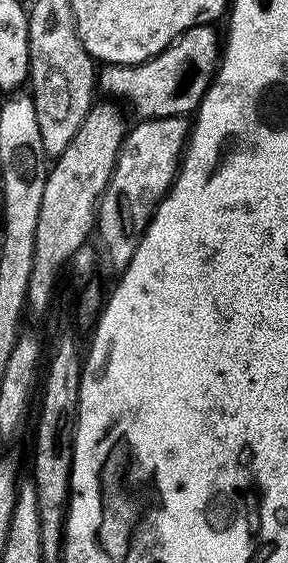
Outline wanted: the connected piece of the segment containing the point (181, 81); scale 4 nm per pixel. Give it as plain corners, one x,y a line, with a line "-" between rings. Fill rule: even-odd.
214,23
210,24
195,24
189,30
185,30
177,37
174,42
168,46
165,50
161,50
155,56
150,56
144,64
108,64
106,67
102,69
98,73
97,76
97,84
100,89
103,88
108,92
106,94
108,97
114,98
116,101
122,102
124,100
125,103
128,104
129,107
132,108
133,111
136,112
136,117
152,120
153,118
169,118
170,116
181,116
184,118
190,117
192,113
198,109
199,103
203,100
203,95
207,93
207,87
210,86
212,80
215,78
216,71
219,67
219,61
221,59
221,32
215,29
216,25

